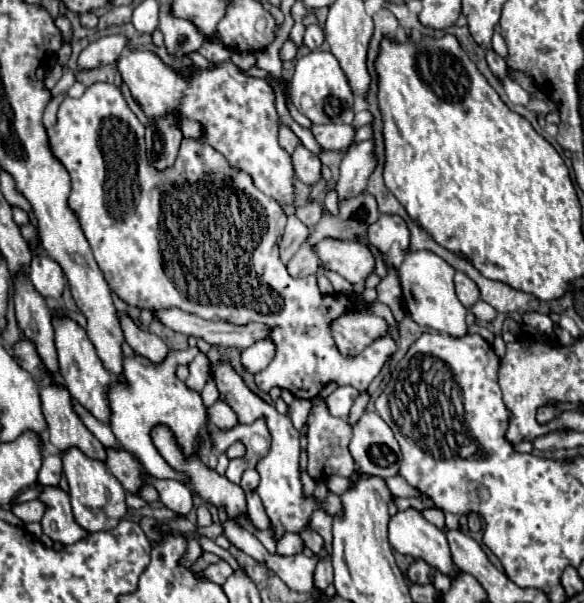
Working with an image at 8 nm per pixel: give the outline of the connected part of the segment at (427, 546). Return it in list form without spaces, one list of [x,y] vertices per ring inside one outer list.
[[[409,508],[405,512],[397,512],[391,520],[389,520],[389,542],[391,546],[399,552],[399,554],[405,554],[405,556],[411,556],[415,560],[425,560],[433,572],[439,572],[443,576],[449,576],[451,580],[455,580],[461,570],[455,566],[453,558],[451,558],[451,550],[449,550],[449,544],[447,544],[447,538],[445,538],[445,532],[435,528],[433,524],[429,524],[421,512]]]

